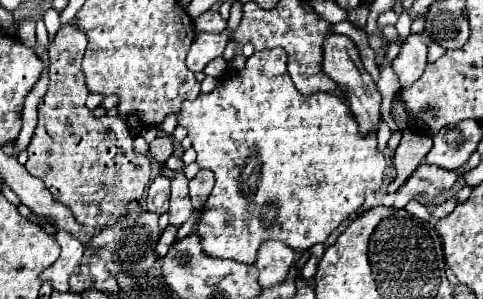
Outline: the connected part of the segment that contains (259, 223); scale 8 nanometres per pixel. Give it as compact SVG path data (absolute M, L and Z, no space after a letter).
M275 47L271 51L257 51L253 53L253 57L247 59L247 65L243 71L233 71L229 75L223 75L219 79L219 85L215 91L211 93L199 93L197 99L193 101L185 101L183 109L181 109L181 119L179 125L185 127L189 131L189 139L193 141L193 149L197 151L197 163L203 169L209 169L215 173L215 187L213 193L209 195L205 209L203 209L203 217L199 223L199 239L203 245L203 253L207 253L209 257L217 257L217 259L235 259L239 263L247 263L247 265L255 265L255 257L257 257L257 249L263 241L281 241L287 247L291 247L293 251L307 251L317 243L325 243L331 235L333 229L337 229L351 213L357 213L359 207L365 201L367 191L377 191L383 183L383 171L385 171L385 157L383 153L377 151L377 135L371 133L369 137L359 135L357 129L357 121L353 119L347 103L337 97L335 93L315 93L315 95L301 95L289 73L287 73L287 55L281 47Z

